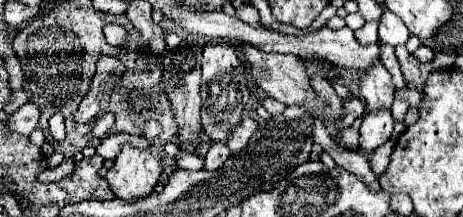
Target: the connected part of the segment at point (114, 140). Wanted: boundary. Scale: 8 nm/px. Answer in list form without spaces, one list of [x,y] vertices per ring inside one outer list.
[[[114,133],[114,135],[108,135],[98,147],[96,147],[96,153],[102,155],[104,159],[116,159],[122,145],[130,141],[130,135],[126,133]]]

